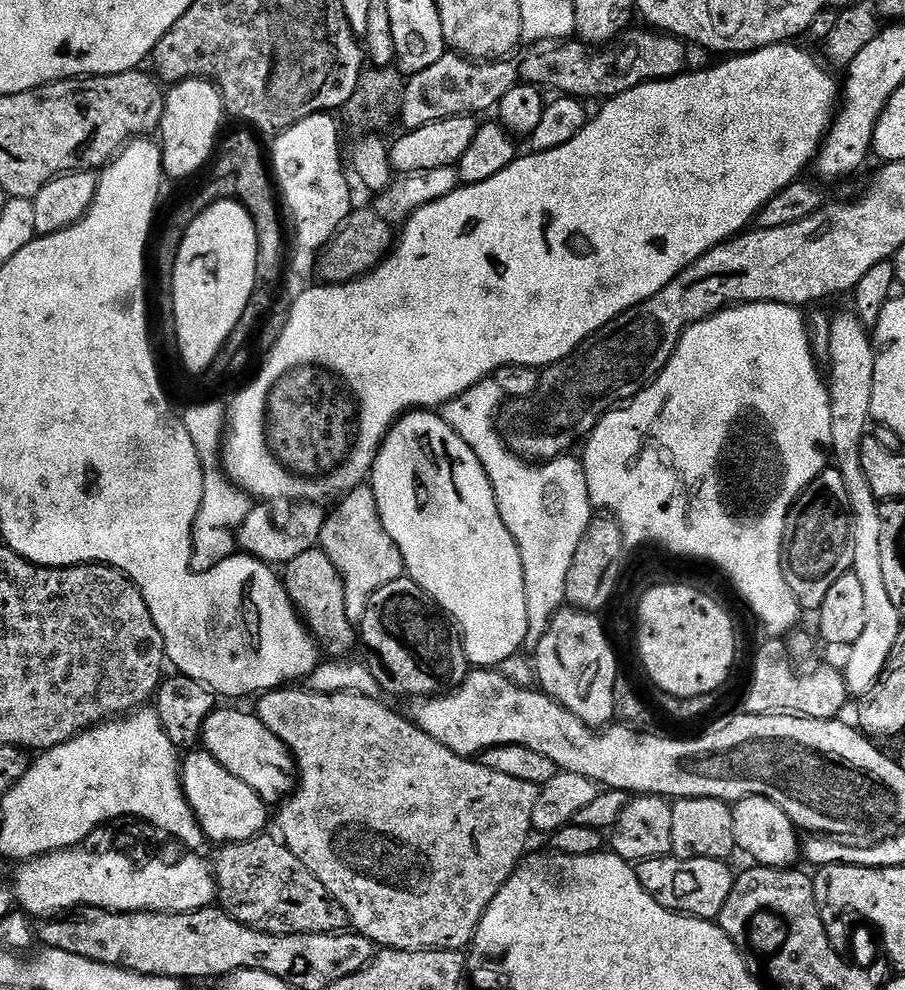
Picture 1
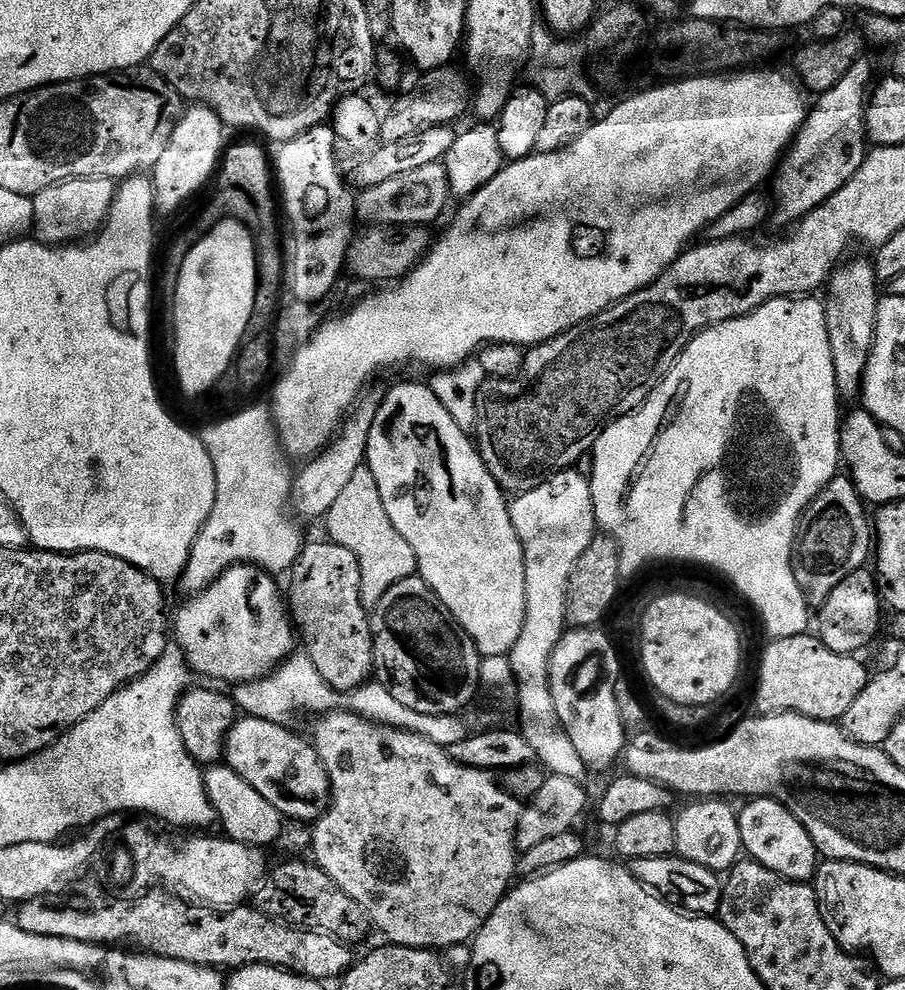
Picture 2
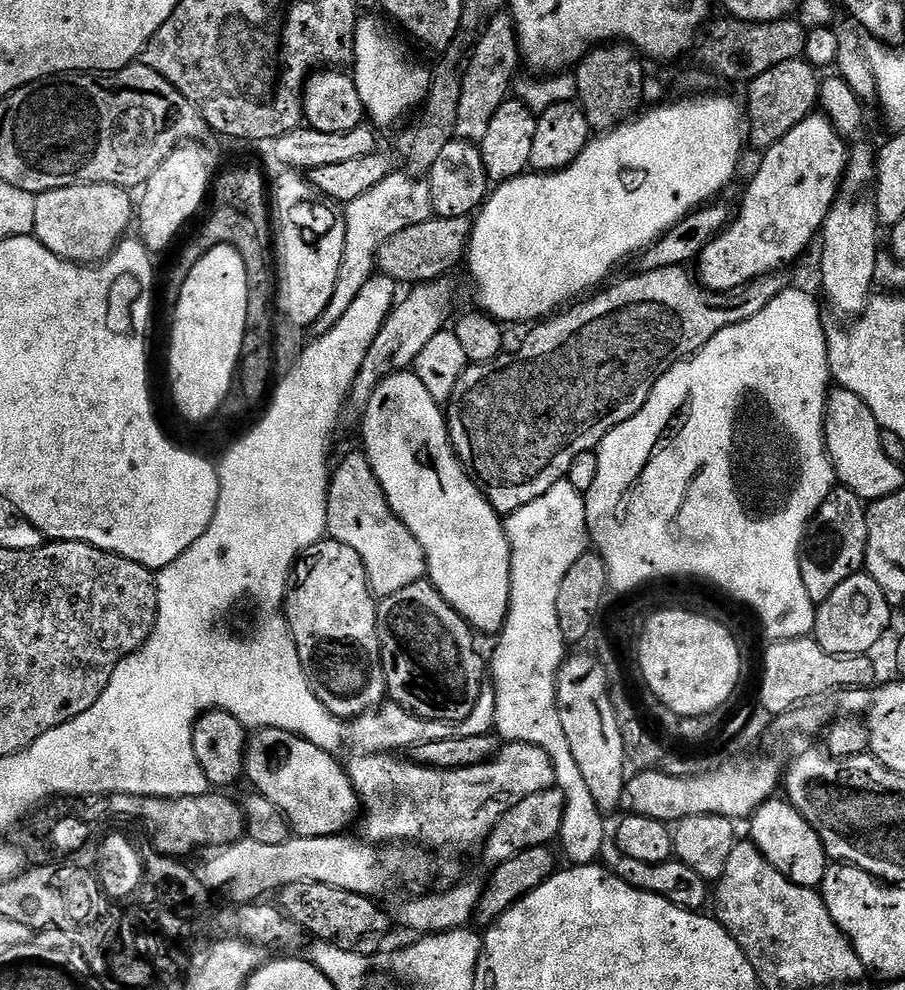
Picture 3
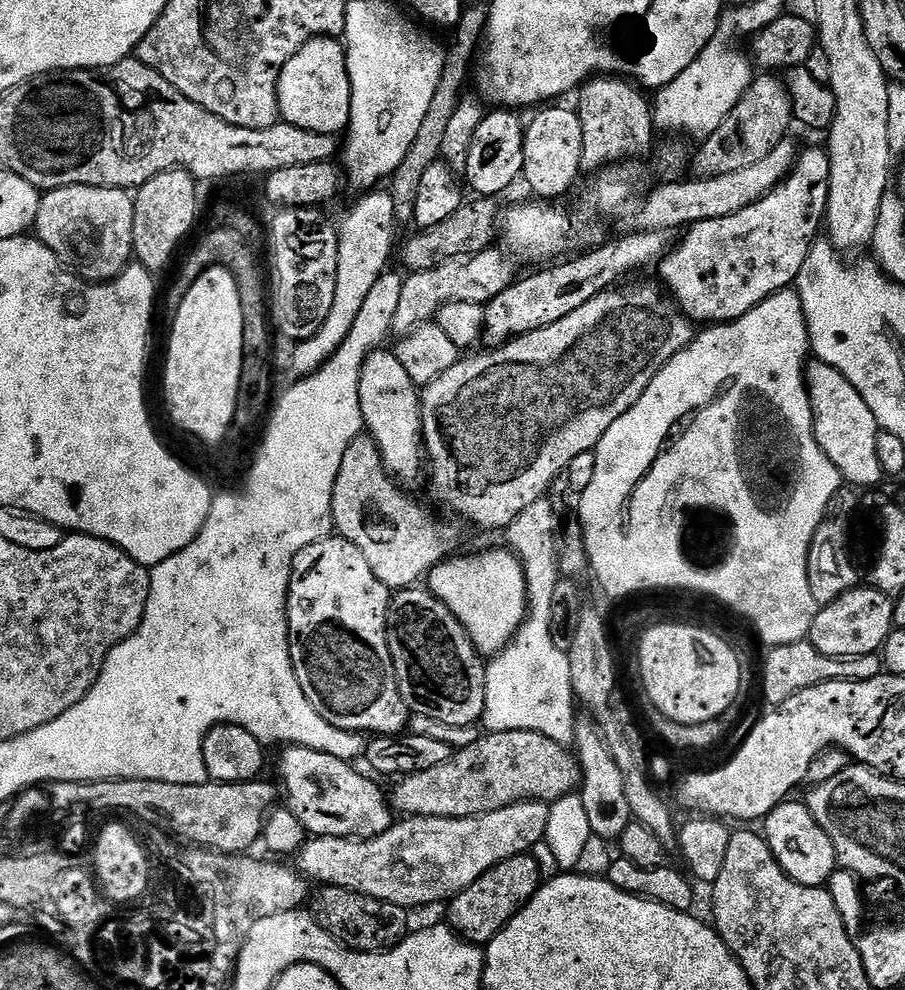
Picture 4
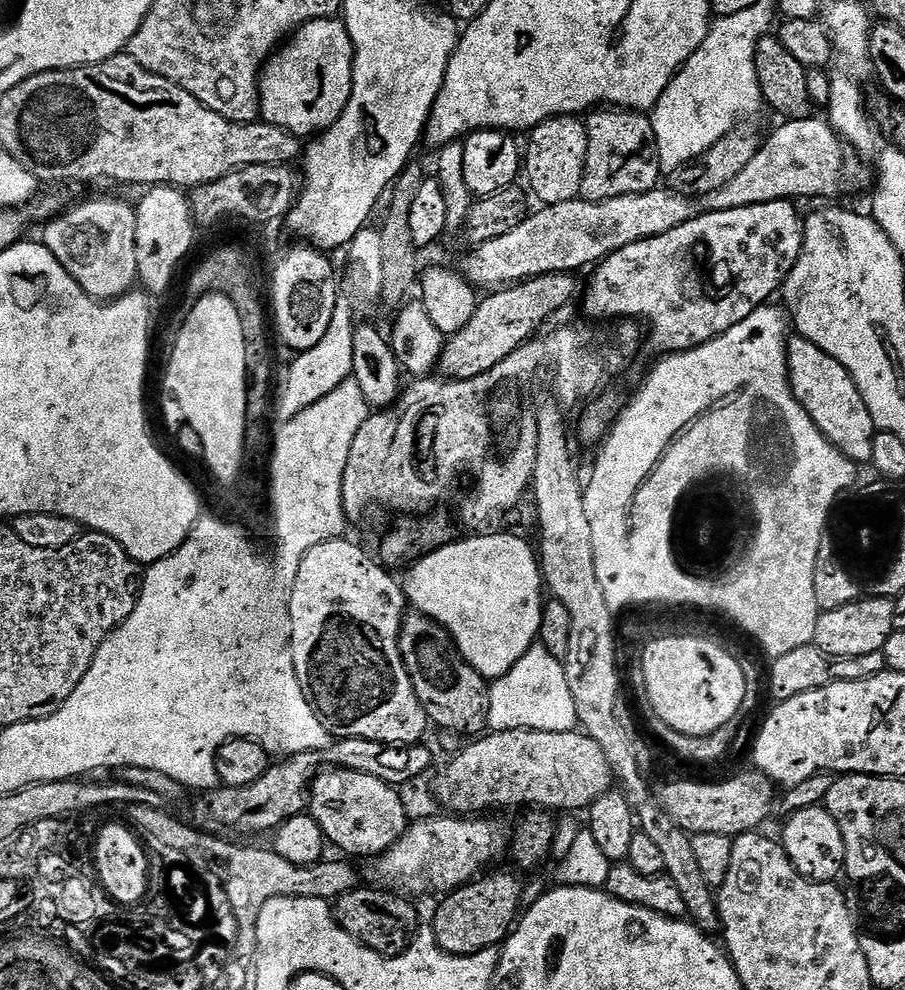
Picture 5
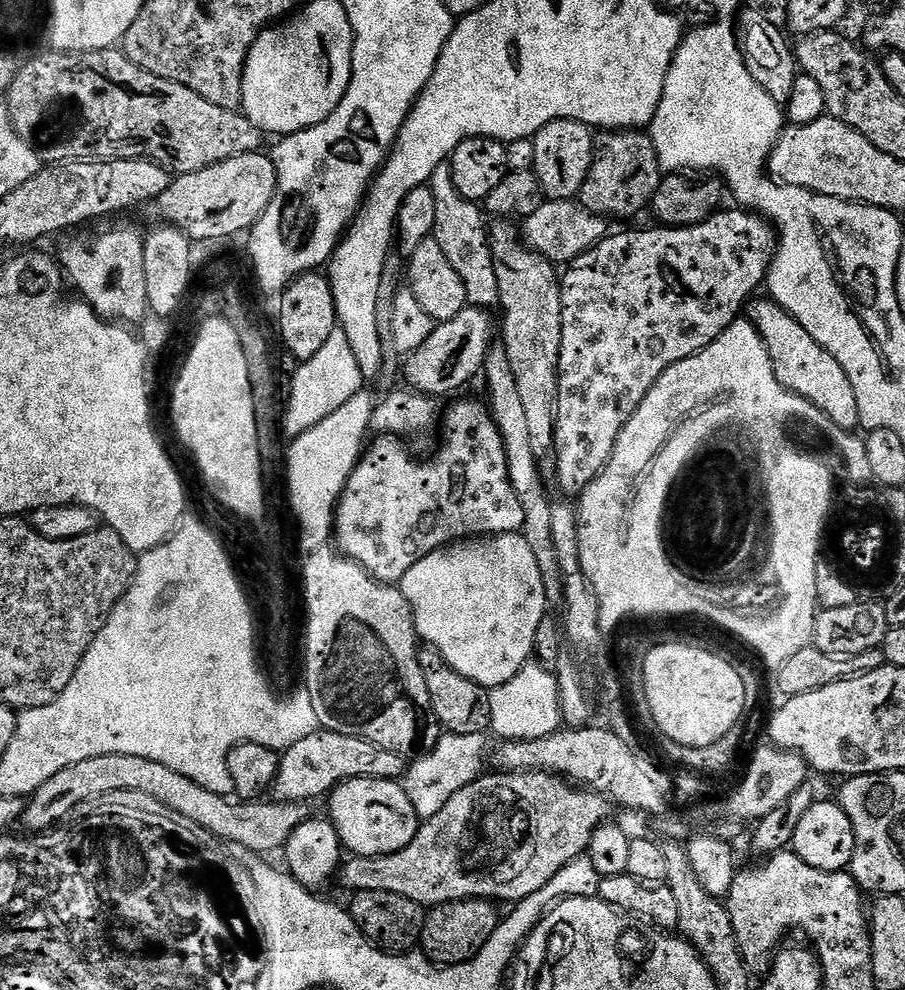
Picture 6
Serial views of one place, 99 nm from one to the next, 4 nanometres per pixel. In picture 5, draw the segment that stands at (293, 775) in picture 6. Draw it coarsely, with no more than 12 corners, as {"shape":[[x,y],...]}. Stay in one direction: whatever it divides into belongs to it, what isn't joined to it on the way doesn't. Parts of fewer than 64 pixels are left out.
{"shape":[[337,739],[193,806],[213,834],[268,832],[305,815],[322,765],[408,786],[427,743]]}

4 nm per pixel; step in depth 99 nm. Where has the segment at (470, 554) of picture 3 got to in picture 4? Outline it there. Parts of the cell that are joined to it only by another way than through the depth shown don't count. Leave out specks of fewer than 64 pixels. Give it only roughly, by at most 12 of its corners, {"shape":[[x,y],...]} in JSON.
{"shape":[[395,351],[371,352],[358,398],[397,481],[426,468],[418,387]]}

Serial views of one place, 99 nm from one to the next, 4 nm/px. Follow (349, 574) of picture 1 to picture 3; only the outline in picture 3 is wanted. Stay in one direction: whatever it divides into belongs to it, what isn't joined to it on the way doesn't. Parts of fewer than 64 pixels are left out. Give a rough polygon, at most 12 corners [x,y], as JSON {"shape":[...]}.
{"shape":[[363,451],[328,481],[327,535],[362,558],[373,596],[425,579]]}

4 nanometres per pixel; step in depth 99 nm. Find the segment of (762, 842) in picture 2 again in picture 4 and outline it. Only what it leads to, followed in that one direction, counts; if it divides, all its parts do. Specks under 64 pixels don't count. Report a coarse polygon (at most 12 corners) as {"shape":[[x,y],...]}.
{"shape":[[807,803],[762,821],[778,866],[823,888],[838,868],[834,842]]}

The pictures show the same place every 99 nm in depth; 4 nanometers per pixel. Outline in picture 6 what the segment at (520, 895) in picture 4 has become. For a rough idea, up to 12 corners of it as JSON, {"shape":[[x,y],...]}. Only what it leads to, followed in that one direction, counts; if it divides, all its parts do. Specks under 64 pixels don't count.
{"shape":[[490,900],[427,909],[419,947],[439,966],[473,959],[501,922]]}

